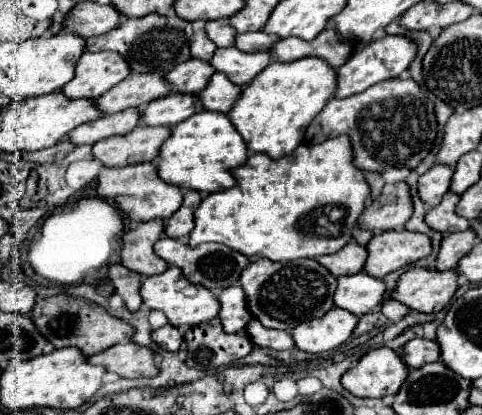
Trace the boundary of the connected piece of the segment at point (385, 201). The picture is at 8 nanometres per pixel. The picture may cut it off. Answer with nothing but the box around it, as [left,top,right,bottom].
[359,182,413,234]

